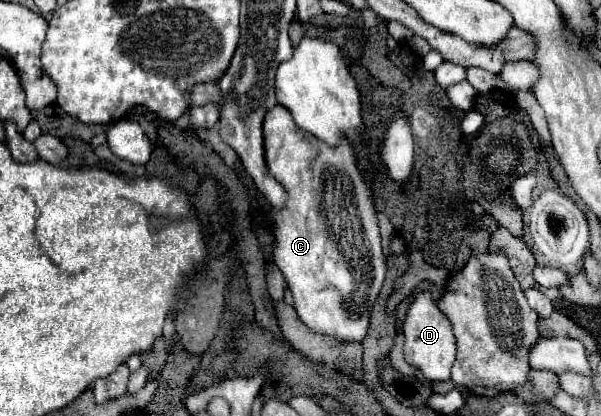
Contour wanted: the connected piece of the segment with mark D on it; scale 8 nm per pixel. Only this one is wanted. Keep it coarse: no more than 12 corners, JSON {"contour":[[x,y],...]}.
{"contour":[[430,292],[410,304],[404,358],[450,380],[456,340]]}

